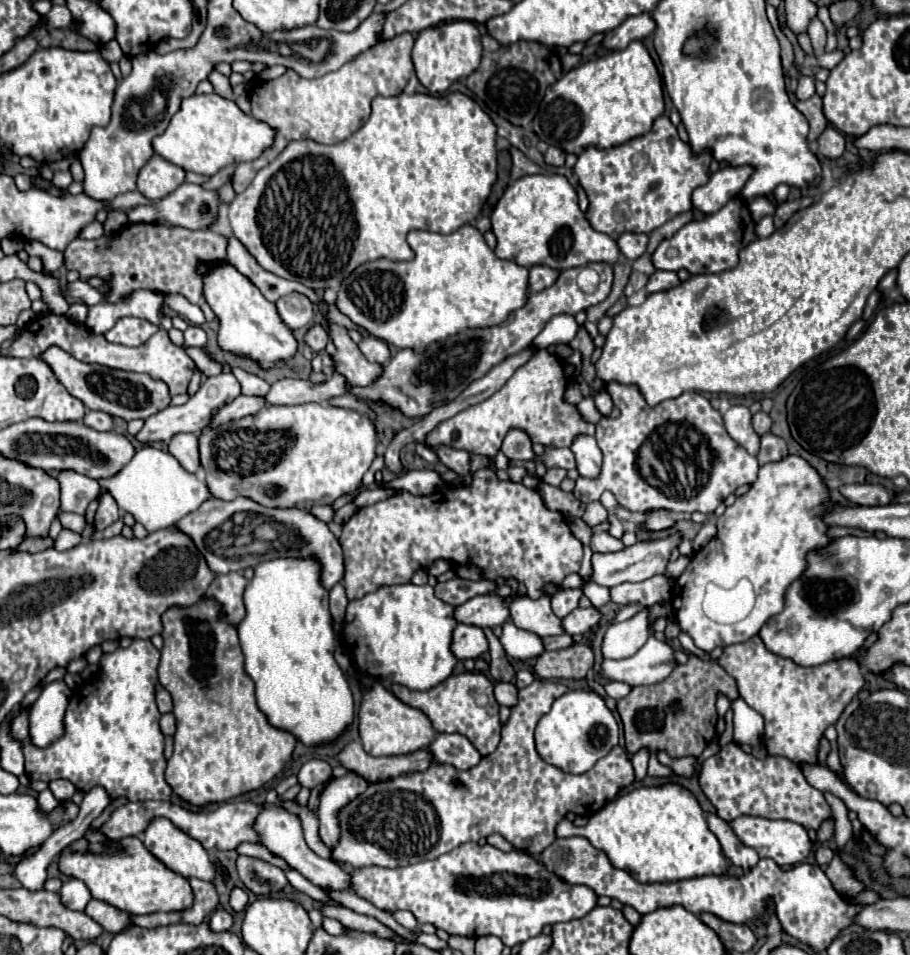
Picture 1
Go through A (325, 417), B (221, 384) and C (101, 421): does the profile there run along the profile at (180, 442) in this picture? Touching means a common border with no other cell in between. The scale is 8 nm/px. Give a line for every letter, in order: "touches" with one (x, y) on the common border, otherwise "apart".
A: touches (198, 453)
B: touches (181, 432)
C: apart

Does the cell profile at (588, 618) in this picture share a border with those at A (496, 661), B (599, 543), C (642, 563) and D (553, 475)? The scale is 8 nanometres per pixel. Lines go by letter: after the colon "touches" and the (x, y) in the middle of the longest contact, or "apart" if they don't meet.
A: apart
B: apart
C: apart
D: apart

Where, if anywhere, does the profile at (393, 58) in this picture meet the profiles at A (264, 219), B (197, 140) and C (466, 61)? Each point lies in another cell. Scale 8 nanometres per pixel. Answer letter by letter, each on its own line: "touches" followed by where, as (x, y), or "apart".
A: touches (318, 141)
B: touches (267, 148)
C: touches (410, 54)

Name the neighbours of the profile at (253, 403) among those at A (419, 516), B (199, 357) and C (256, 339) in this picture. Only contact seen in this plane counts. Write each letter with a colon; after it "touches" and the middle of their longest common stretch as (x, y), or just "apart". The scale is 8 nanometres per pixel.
A: apart
B: apart
C: apart

